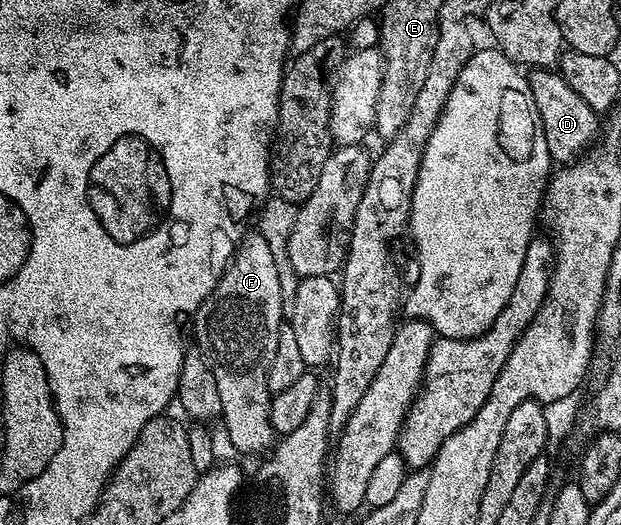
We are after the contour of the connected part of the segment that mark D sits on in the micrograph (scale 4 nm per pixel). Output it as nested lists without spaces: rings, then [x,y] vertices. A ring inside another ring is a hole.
[[[535,68],[526,75],[541,124],[545,128],[545,140],[549,144],[549,156],[552,163],[570,164],[580,157],[596,141],[601,130],[600,115],[569,84],[562,74],[551,68]]]

